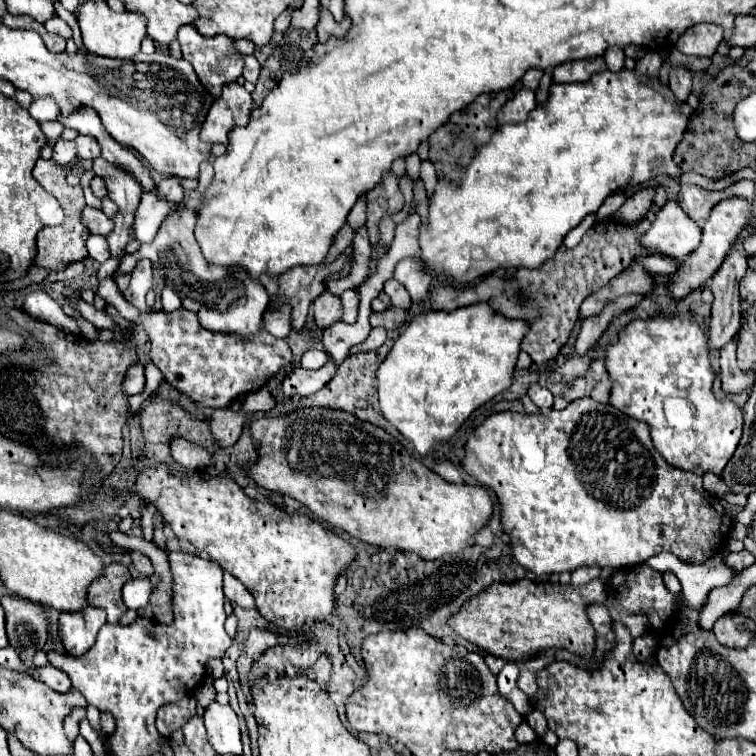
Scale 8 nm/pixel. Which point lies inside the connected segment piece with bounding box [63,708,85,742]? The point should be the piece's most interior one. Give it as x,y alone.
71,722

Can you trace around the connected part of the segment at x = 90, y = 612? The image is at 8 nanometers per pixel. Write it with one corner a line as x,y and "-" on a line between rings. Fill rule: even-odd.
93,606
81,608
77,612
61,612
59,634
65,650
73,656
85,654
95,644
97,632
105,622
105,610

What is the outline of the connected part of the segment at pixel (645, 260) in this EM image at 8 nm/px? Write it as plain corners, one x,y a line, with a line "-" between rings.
651,254
651,256
643,256
637,258
651,274
659,274
659,276
673,276
679,268
681,268
681,260
665,256
665,254

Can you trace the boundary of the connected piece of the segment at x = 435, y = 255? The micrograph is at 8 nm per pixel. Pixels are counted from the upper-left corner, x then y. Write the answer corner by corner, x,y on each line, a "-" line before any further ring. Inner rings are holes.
619,70
619,72
597,72
591,76
589,82
581,82
581,84
551,84
549,88
549,100
543,106
537,106
527,122
521,124
505,124
501,126
493,138
489,140
489,144
485,144
485,148
479,148
475,158
471,160
471,164
467,166
467,172
461,180
459,186
451,186
449,182
439,182
435,196
431,198
429,204
429,226
423,228
421,226
421,260
427,264
427,268
435,270
435,272
445,272
445,276
451,276
455,282
459,284
467,284
475,278
481,278
497,268
537,268
541,266
545,260
551,260
555,250
563,244
563,238
569,230
573,230
587,214
595,214
599,210
599,206
605,202
605,198
617,194
617,190
623,190
625,186
629,186
635,178
635,186
643,184
655,176
661,174
669,174
673,178
681,176
681,170
677,168
677,164
673,162
673,154
677,144
683,140
683,134
687,130
689,124
689,116
685,116
681,112
681,102
677,102
677,98
673,96
673,92
669,90
667,84
663,84
659,78
647,78
643,74
637,74
635,70

